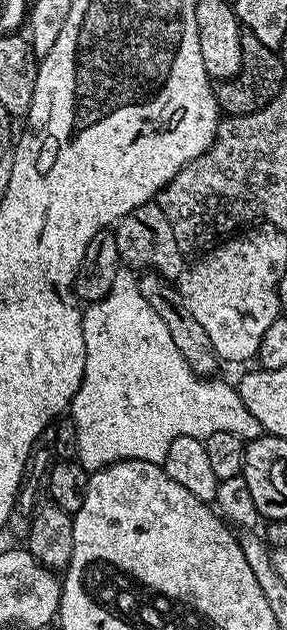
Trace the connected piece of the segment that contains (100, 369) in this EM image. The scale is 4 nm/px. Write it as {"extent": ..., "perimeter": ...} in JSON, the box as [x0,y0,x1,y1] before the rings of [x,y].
{"extent":[70,268,265,471],"perimeter":[[[120,268],[118,275],[114,279],[114,287],[110,287],[110,291],[102,299],[91,302],[83,310],[80,322],[82,323],[82,335],[86,343],[86,367],[82,375],[82,383],[78,387],[70,406],[70,416],[74,427],[78,431],[77,458],[85,469],[89,471],[104,469],[108,465],[113,465],[116,461],[145,461],[146,463],[163,466],[170,443],[174,439],[178,439],[179,436],[205,439],[216,431],[226,431],[232,432],[234,436],[243,438],[245,442],[253,441],[255,437],[265,436],[263,426],[258,423],[258,419],[254,419],[254,415],[250,415],[246,403],[240,398],[239,392],[233,386],[231,389],[224,381],[202,379],[201,374],[195,373],[186,363],[186,359],[182,359],[182,351],[178,351],[178,347],[174,347],[174,339],[170,339],[170,331],[166,327],[166,323],[162,323],[162,319],[158,319],[158,311],[154,311],[154,307],[150,307],[150,303],[146,303],[146,299],[142,299],[137,274],[131,268]]]}

